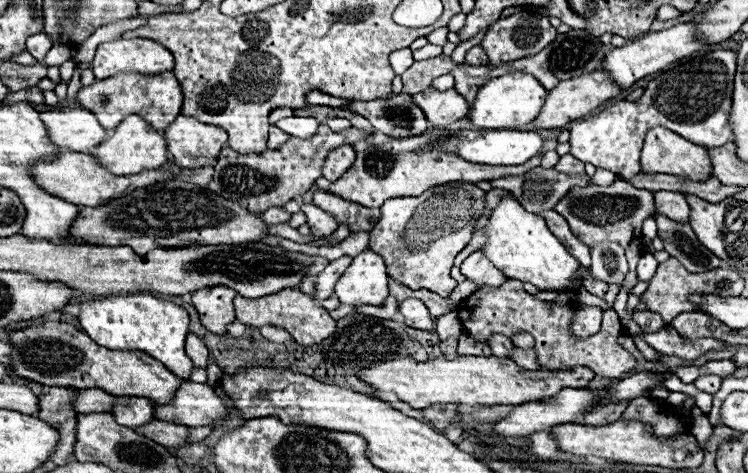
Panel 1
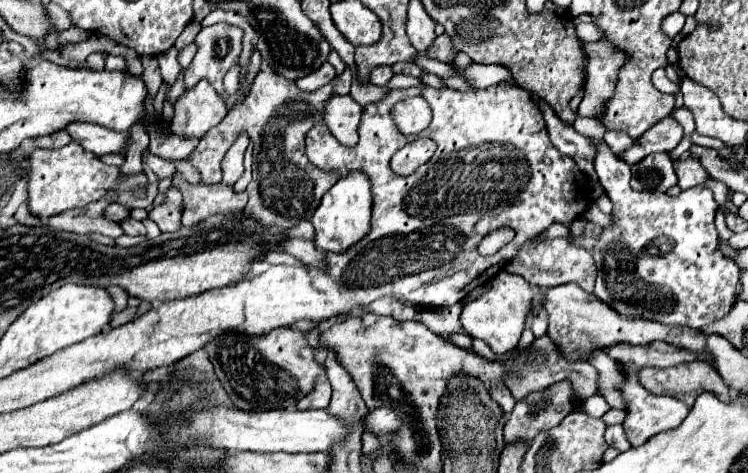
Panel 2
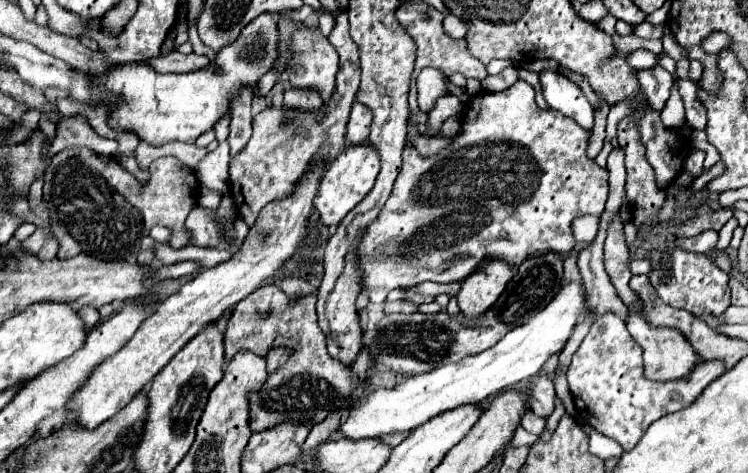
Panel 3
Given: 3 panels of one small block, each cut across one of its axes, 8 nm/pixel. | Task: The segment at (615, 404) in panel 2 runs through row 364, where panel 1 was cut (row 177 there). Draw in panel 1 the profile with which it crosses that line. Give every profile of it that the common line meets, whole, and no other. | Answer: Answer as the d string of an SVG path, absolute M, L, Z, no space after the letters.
M596 168L596 174L592 176L592 184L596 184L596 186L610 186L610 184L612 184L616 178L618 178L616 174Z

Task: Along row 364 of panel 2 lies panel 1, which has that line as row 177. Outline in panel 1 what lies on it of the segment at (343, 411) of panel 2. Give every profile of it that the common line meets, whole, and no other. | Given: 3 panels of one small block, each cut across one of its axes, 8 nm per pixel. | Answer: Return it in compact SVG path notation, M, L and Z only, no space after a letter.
M344 144L336 150L332 150L324 162L324 178L328 178L330 182L336 182L338 178L342 178L346 174L346 170L352 166L354 158L356 158L356 154L350 144Z

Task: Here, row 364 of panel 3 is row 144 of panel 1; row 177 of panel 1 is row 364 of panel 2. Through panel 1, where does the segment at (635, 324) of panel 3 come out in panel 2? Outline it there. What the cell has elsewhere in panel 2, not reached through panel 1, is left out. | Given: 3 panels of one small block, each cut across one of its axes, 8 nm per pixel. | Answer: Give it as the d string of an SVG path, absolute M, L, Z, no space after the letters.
M702 360L688 362L688 364L678 364L678 366L672 366L672 368L640 368L640 380L652 394L676 396L676 398L684 400L688 404L688 408L692 408L696 396L702 394L702 392L714 392L722 400L730 400L728 386L720 378L720 374L708 362L702 362Z

